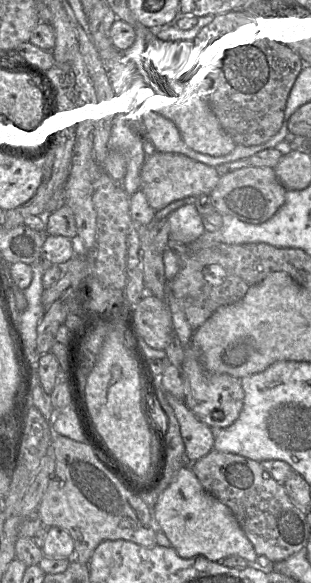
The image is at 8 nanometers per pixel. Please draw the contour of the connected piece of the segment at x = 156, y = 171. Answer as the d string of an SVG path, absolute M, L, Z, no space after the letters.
M150 148L141 168L140 189L149 205L157 212L174 201L210 194L218 184L220 176L215 167L194 160L185 154L161 152Z

